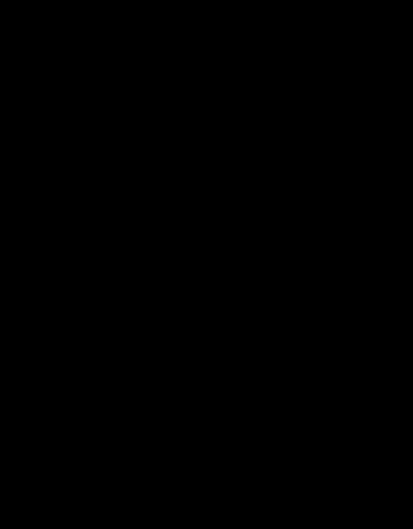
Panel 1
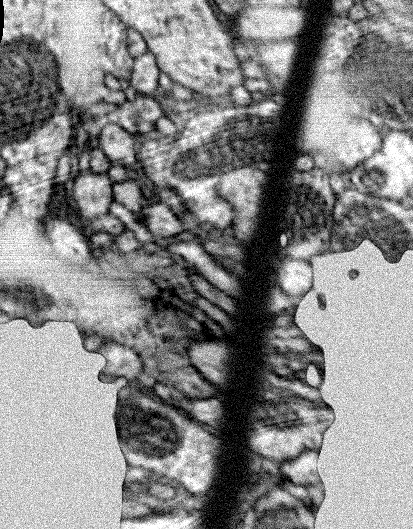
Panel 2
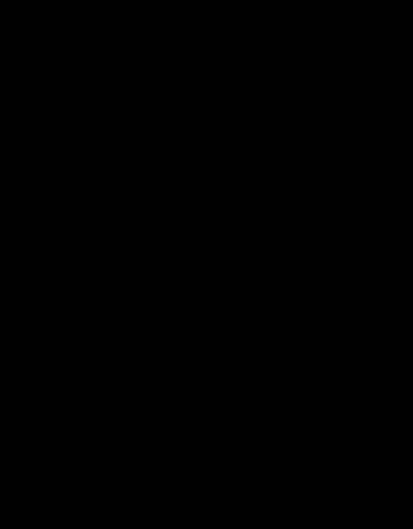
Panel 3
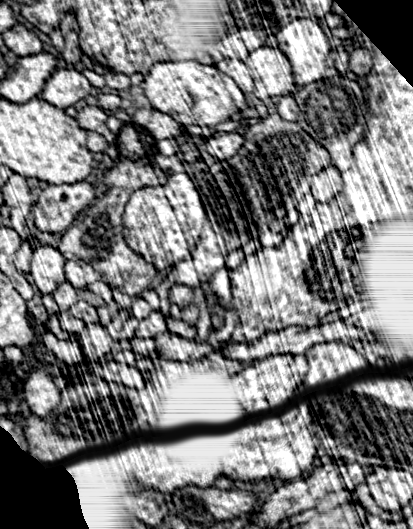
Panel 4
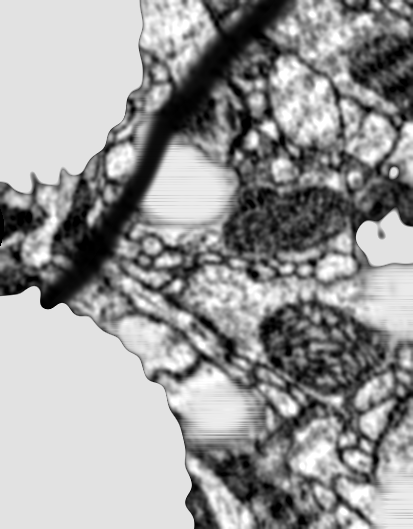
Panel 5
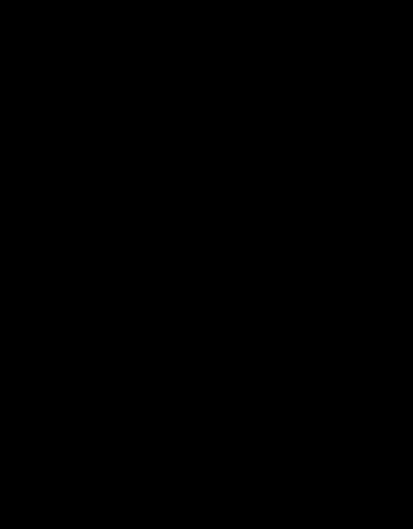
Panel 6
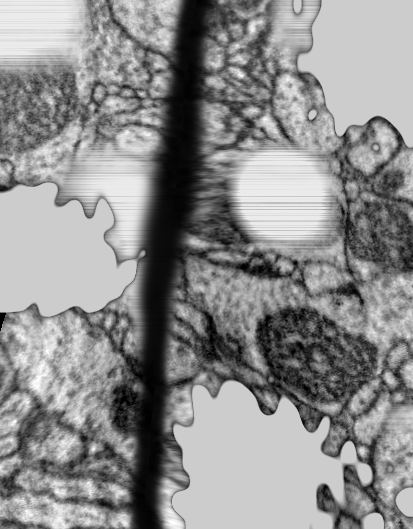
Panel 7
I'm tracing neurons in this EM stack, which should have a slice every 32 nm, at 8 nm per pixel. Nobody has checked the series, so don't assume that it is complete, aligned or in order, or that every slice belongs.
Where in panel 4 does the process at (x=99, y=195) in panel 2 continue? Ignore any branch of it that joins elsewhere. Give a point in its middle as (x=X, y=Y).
(x=85, y=310)

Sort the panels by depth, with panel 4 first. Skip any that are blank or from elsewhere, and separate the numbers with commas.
4, 5, 7, 2

